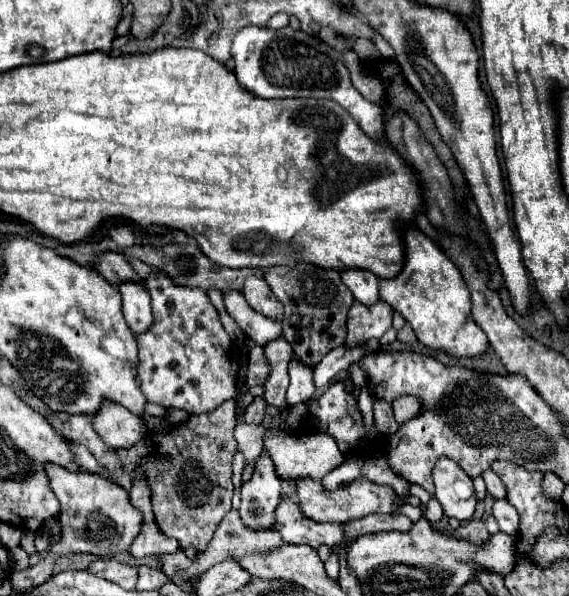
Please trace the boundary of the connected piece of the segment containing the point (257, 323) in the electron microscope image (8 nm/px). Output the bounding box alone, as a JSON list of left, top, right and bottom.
[224,292,282,344]

